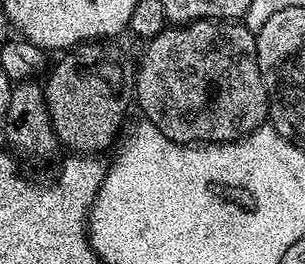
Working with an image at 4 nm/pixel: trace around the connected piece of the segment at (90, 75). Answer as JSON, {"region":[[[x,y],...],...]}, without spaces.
{"region":[[[86,42],[70,48],[65,56],[48,73],[49,81],[44,81],[45,101],[49,111],[49,122],[53,125],[53,135],[62,145],[69,147],[73,154],[101,154],[104,148],[113,144],[125,115],[129,112],[129,104],[135,100],[135,68],[125,57],[123,49],[117,42]]]}

